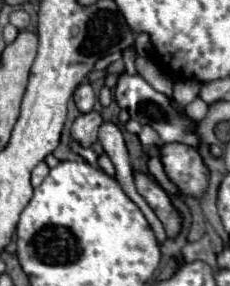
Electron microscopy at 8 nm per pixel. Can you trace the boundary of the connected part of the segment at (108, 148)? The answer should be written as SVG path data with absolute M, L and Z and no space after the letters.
M102 123L100 131L98 131L98 141L102 143L104 151L108 153L110 161L116 167L116 181L120 183L124 193L140 207L140 211L148 219L148 223L150 223L150 227L152 227L152 231L154 231L154 235L158 239L158 245L164 245L166 233L164 233L164 227L162 227L160 219L156 217L156 213L148 207L148 203L136 191L134 179L132 179L132 165L130 165L130 159L128 159L128 151L126 151L126 145L124 145L122 131L114 123Z

